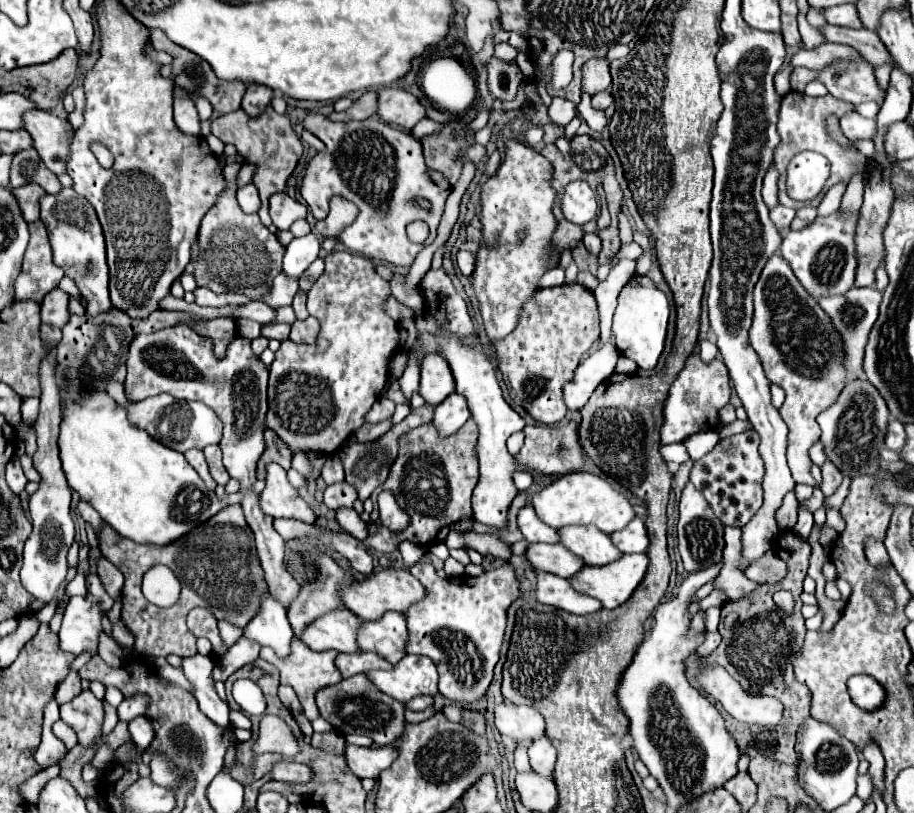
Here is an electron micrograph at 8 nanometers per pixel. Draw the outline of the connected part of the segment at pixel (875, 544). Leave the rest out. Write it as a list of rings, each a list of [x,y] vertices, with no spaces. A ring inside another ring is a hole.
[[[866,539],[866,557],[872,565],[886,565],[890,559],[888,559],[888,553],[886,553],[886,547],[880,539]]]

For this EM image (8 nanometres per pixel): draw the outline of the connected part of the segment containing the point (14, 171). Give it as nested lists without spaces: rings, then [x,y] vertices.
[[[36,149],[14,153],[10,167],[10,187],[22,187],[32,181],[40,185],[46,193],[58,193],[58,189],[62,189],[58,177],[50,169],[46,169]]]

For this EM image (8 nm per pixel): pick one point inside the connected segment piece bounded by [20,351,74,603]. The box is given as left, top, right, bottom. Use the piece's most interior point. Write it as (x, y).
(45, 566)

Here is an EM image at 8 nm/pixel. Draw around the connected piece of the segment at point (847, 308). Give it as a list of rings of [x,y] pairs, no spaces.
[[[852,287],[848,293],[844,295],[830,295],[830,297],[818,297],[816,299],[818,305],[826,311],[826,315],[832,319],[834,329],[838,329],[842,343],[844,343],[844,353],[846,353],[846,361],[844,361],[844,369],[846,369],[846,381],[854,381],[854,379],[866,379],[866,373],[862,369],[862,357],[864,357],[864,347],[870,335],[870,329],[874,325],[874,321],[878,319],[878,307],[882,301],[882,293],[876,287],[866,287],[866,289],[858,289]]]

